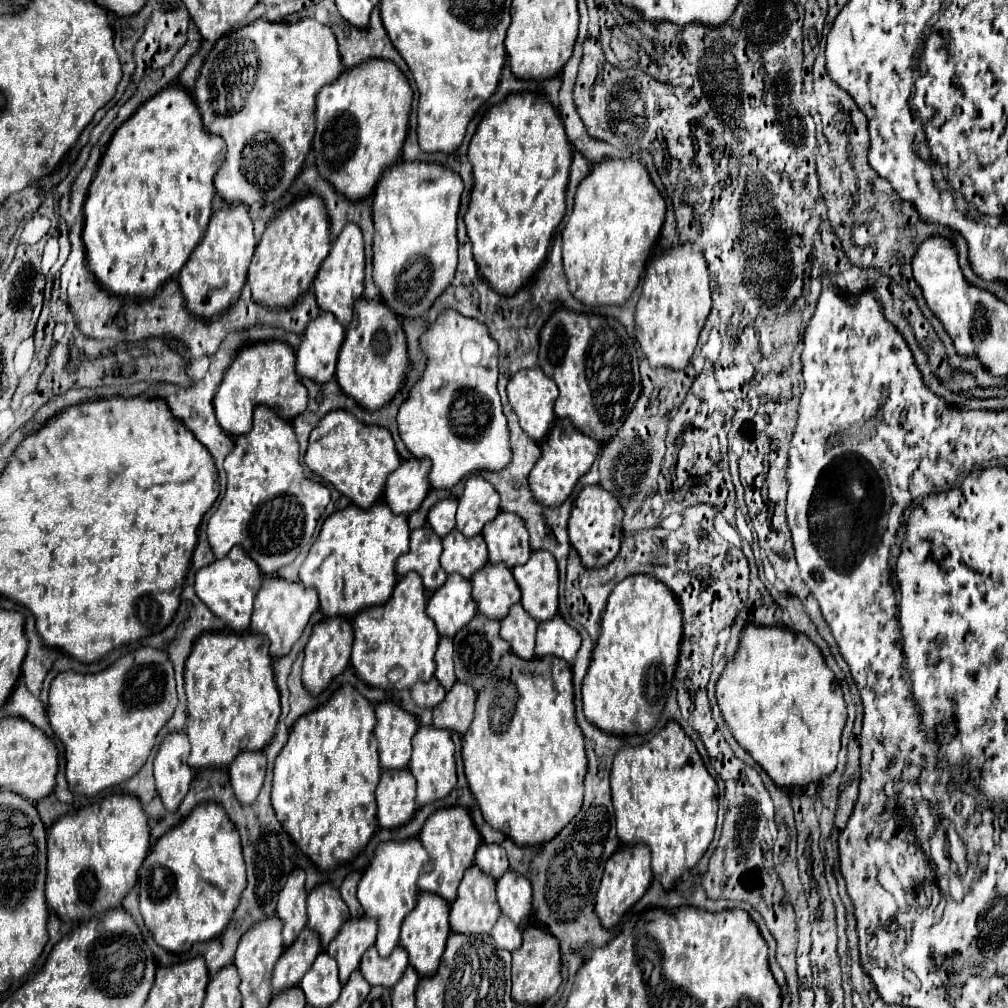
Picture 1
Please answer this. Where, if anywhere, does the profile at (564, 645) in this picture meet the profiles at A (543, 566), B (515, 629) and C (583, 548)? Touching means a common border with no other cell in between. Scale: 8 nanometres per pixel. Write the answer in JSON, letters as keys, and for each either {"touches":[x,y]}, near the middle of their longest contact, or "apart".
{"A":{"touches":[548,619]},"B":{"touches":[535,640]},"C":"apart"}

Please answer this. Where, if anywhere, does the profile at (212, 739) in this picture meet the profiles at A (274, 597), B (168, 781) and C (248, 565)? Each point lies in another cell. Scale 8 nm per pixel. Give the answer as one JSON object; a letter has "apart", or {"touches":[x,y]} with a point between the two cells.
{"A":{"touches":[267,641]},"B":{"touches":[189,751]},"C":{"touches":[237,632]}}

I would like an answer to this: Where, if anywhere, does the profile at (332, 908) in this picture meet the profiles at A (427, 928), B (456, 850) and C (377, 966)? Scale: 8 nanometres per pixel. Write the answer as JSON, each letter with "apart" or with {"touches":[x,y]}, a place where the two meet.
{"A":"apart","B":"apart","C":"apart"}

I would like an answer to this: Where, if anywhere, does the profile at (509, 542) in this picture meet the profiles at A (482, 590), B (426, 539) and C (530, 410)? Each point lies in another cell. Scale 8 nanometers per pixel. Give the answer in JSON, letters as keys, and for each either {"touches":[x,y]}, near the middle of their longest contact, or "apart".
{"A":{"touches":[501,563]},"B":"apart","C":"apart"}

